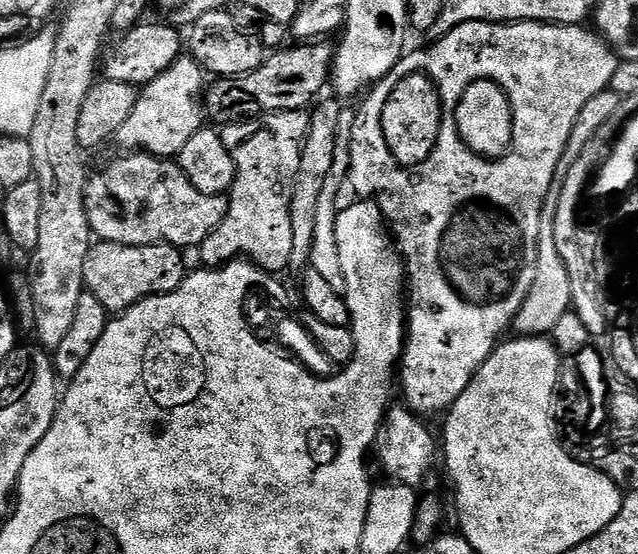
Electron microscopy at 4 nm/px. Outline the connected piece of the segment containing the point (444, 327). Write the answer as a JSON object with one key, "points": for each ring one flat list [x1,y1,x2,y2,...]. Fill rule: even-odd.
{"points":[[467,22,458,28,451,30,446,36,435,39,429,50,416,50,405,53,404,57,394,64,394,68,379,82,375,83,367,91,364,103,352,122,352,139,348,142,348,174,352,177,352,186,357,190,359,197,364,200,374,200,376,205,384,211,385,219,390,227,390,233,394,239,394,245,404,258,406,271,406,337,404,340,404,357,400,359,398,367,398,386,404,389,403,401,413,414,427,416,427,414,440,414,451,410,452,405,466,392,470,380,478,372,478,368,492,355,498,343,501,341,504,329,511,327,516,320,516,314,522,308,530,288,534,288,534,280,538,272,538,238,542,232,542,212,545,210,544,197,550,192,550,188,557,181,556,169,558,160,562,160,562,152,566,152,566,144,570,140,570,132,574,132,574,120,578,120,578,112,586,108,586,103,594,100,598,92,609,89,614,80,614,72,620,67,621,59,615,50,600,37,595,29,587,25,579,26,555,26,553,22],[411,74,426,74,435,82,440,93,442,112,442,128,438,132,438,144,434,152,422,164,417,166,400,166,392,151,392,139,390,126,386,121,386,107,394,96,394,88,402,78],[480,78,488,78,491,82,497,82,506,92,506,96,512,105,512,148,500,158,482,158,474,153,464,143,458,132,456,123,456,109,458,100,462,100,464,88,471,82,477,82]]}

